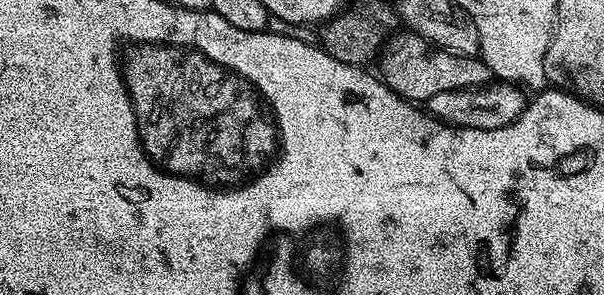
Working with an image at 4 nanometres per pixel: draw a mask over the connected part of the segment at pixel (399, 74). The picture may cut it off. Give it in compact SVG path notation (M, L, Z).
M397 32L385 42L379 54L380 77L400 98L408 98L414 104L425 104L431 96L452 90L473 90L494 81L489 65L480 56L452 54L432 46L423 36L412 32Z

